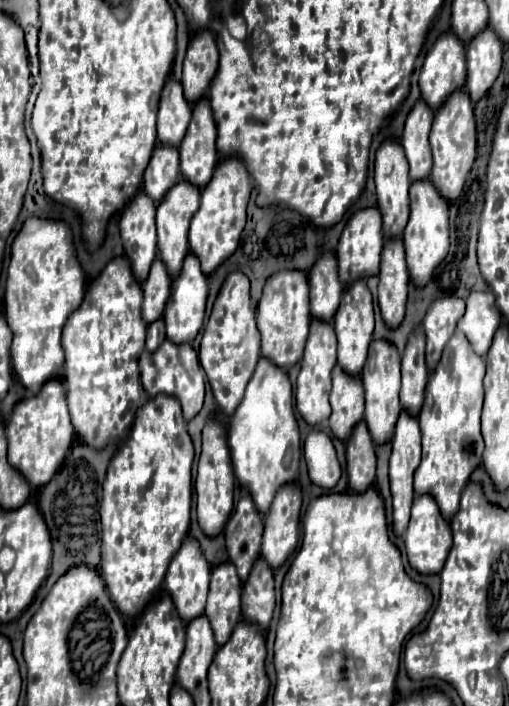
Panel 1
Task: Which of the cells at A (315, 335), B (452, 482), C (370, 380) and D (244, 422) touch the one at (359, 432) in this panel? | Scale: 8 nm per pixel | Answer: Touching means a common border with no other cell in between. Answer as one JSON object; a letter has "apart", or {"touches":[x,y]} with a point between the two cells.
{"A":"apart","B":"apart","C":{"touches":[369,431]},"D":"apart"}

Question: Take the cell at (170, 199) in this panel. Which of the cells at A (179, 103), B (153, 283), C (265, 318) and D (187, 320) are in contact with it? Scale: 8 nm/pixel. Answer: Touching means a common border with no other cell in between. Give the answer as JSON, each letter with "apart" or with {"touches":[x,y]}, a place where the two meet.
{"A":"apart","B":{"touches":[165,265]},"C":"apart","D":{"touches":[182,265]}}

